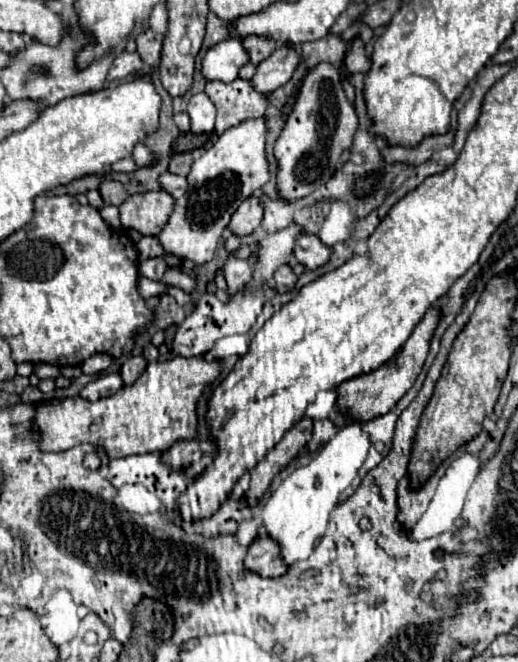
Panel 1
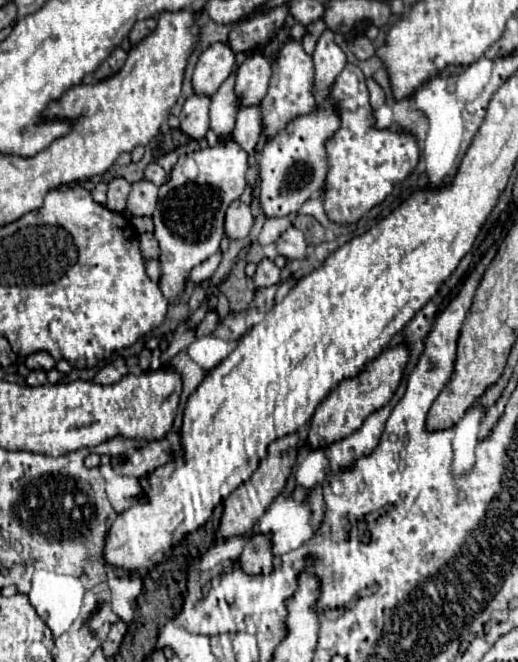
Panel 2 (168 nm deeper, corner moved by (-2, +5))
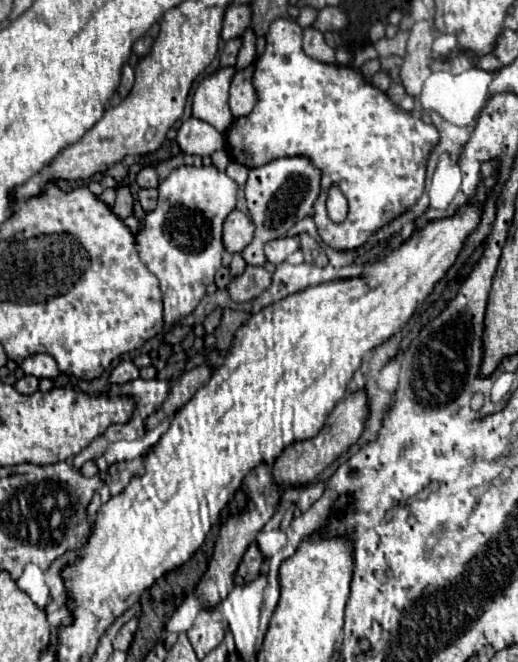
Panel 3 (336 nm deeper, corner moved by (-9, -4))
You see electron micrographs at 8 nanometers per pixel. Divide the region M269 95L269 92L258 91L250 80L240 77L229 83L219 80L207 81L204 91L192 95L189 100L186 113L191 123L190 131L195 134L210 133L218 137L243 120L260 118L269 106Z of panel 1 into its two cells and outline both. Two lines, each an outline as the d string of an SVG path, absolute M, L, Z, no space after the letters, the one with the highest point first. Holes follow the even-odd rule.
M240 77L229 83L207 81L204 92L217 109L213 133L215 137L243 120L264 116L269 106L269 92L258 91L254 83Z
M198 92L192 95L187 106L191 128L195 134L210 133L213 135L217 109L206 92Z

